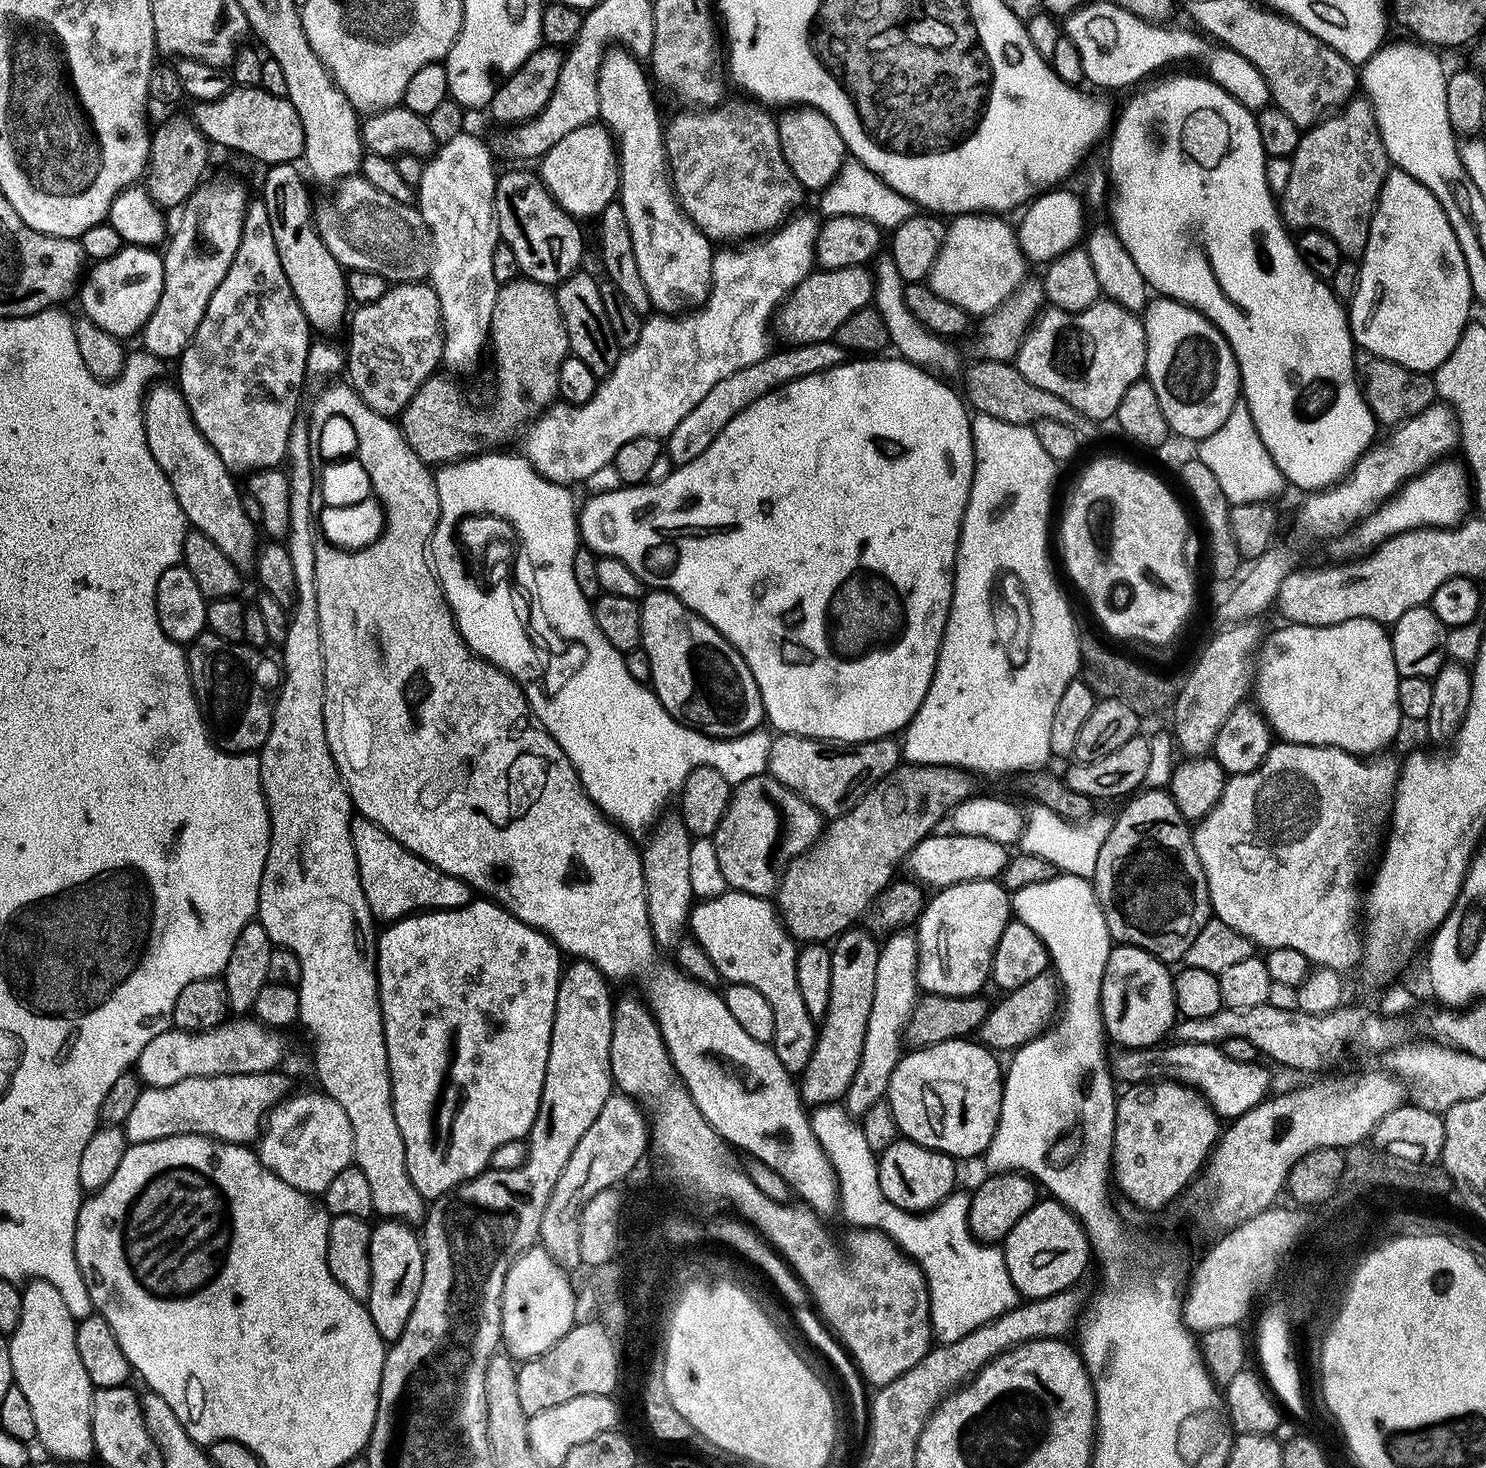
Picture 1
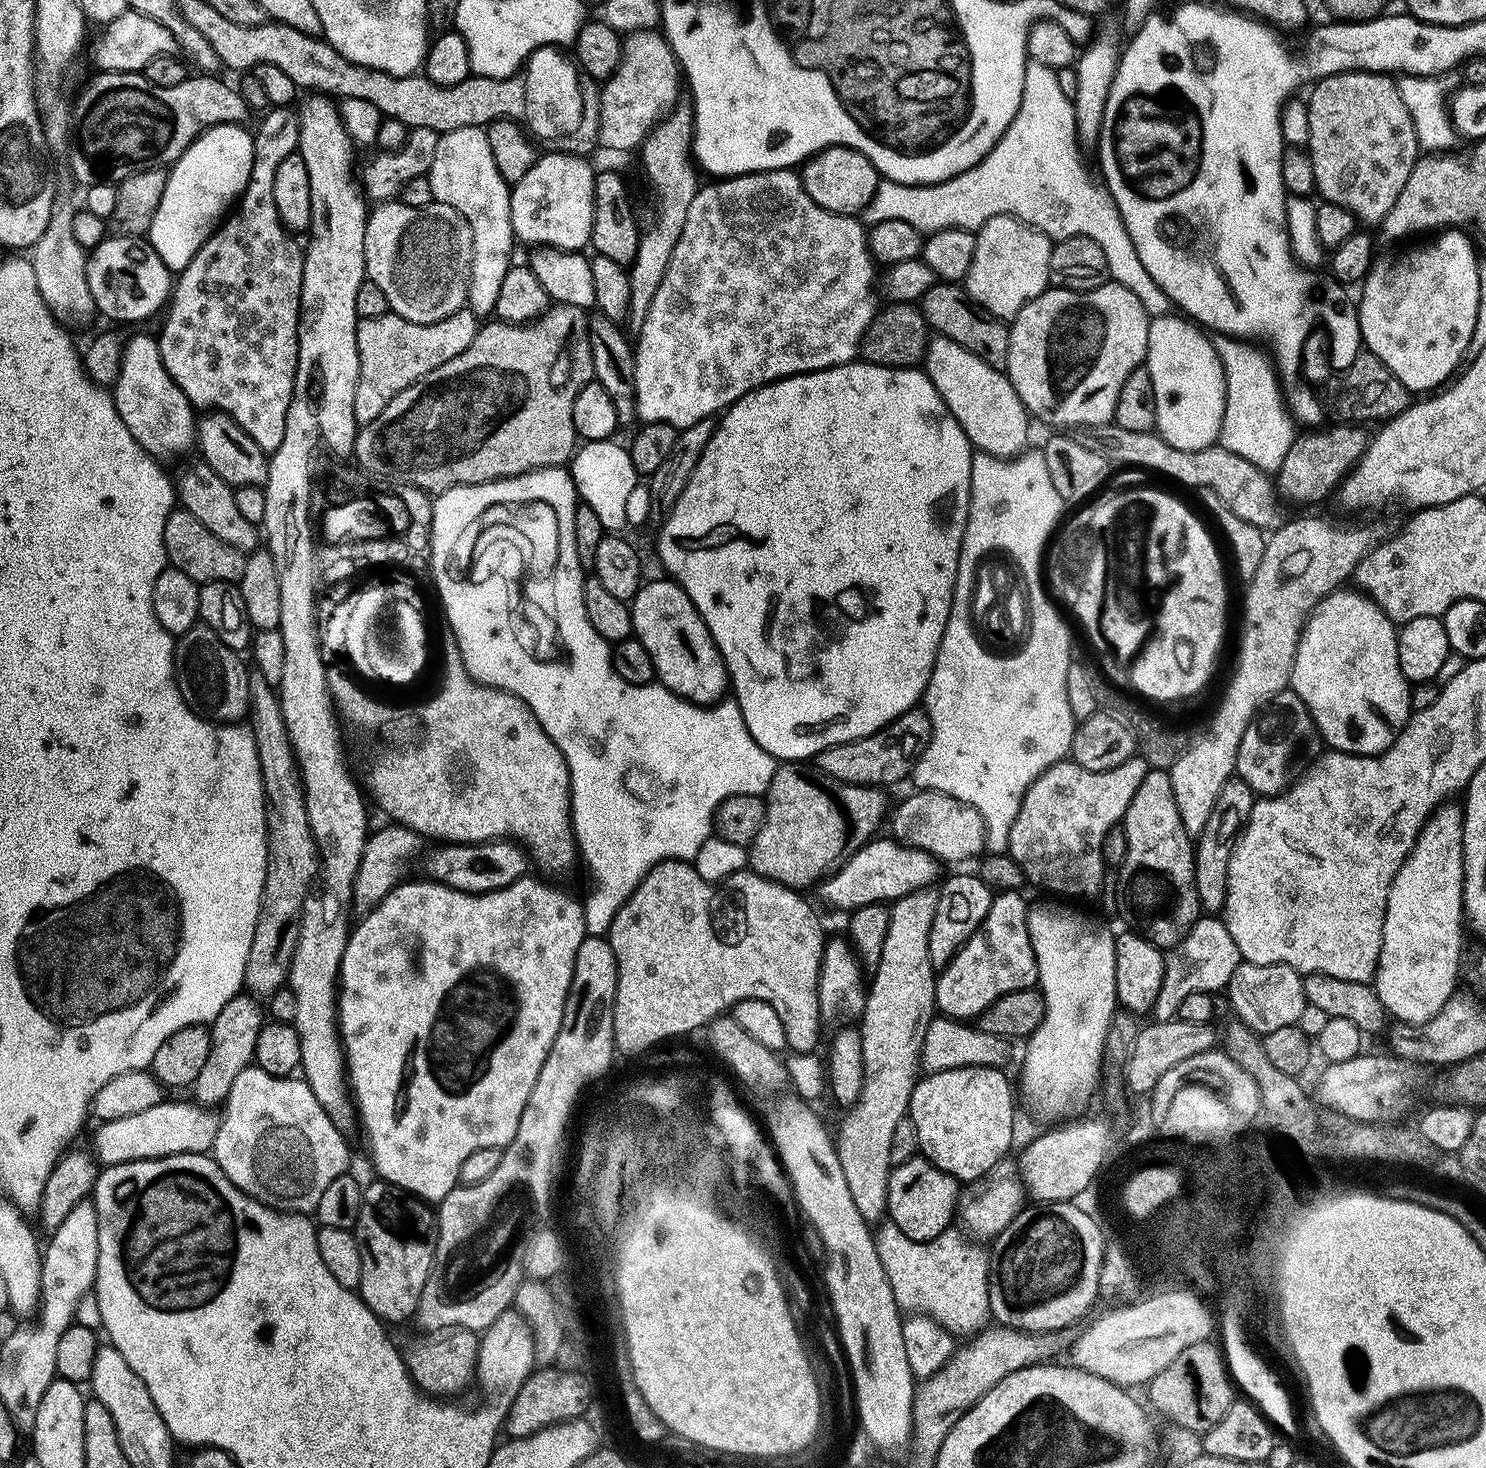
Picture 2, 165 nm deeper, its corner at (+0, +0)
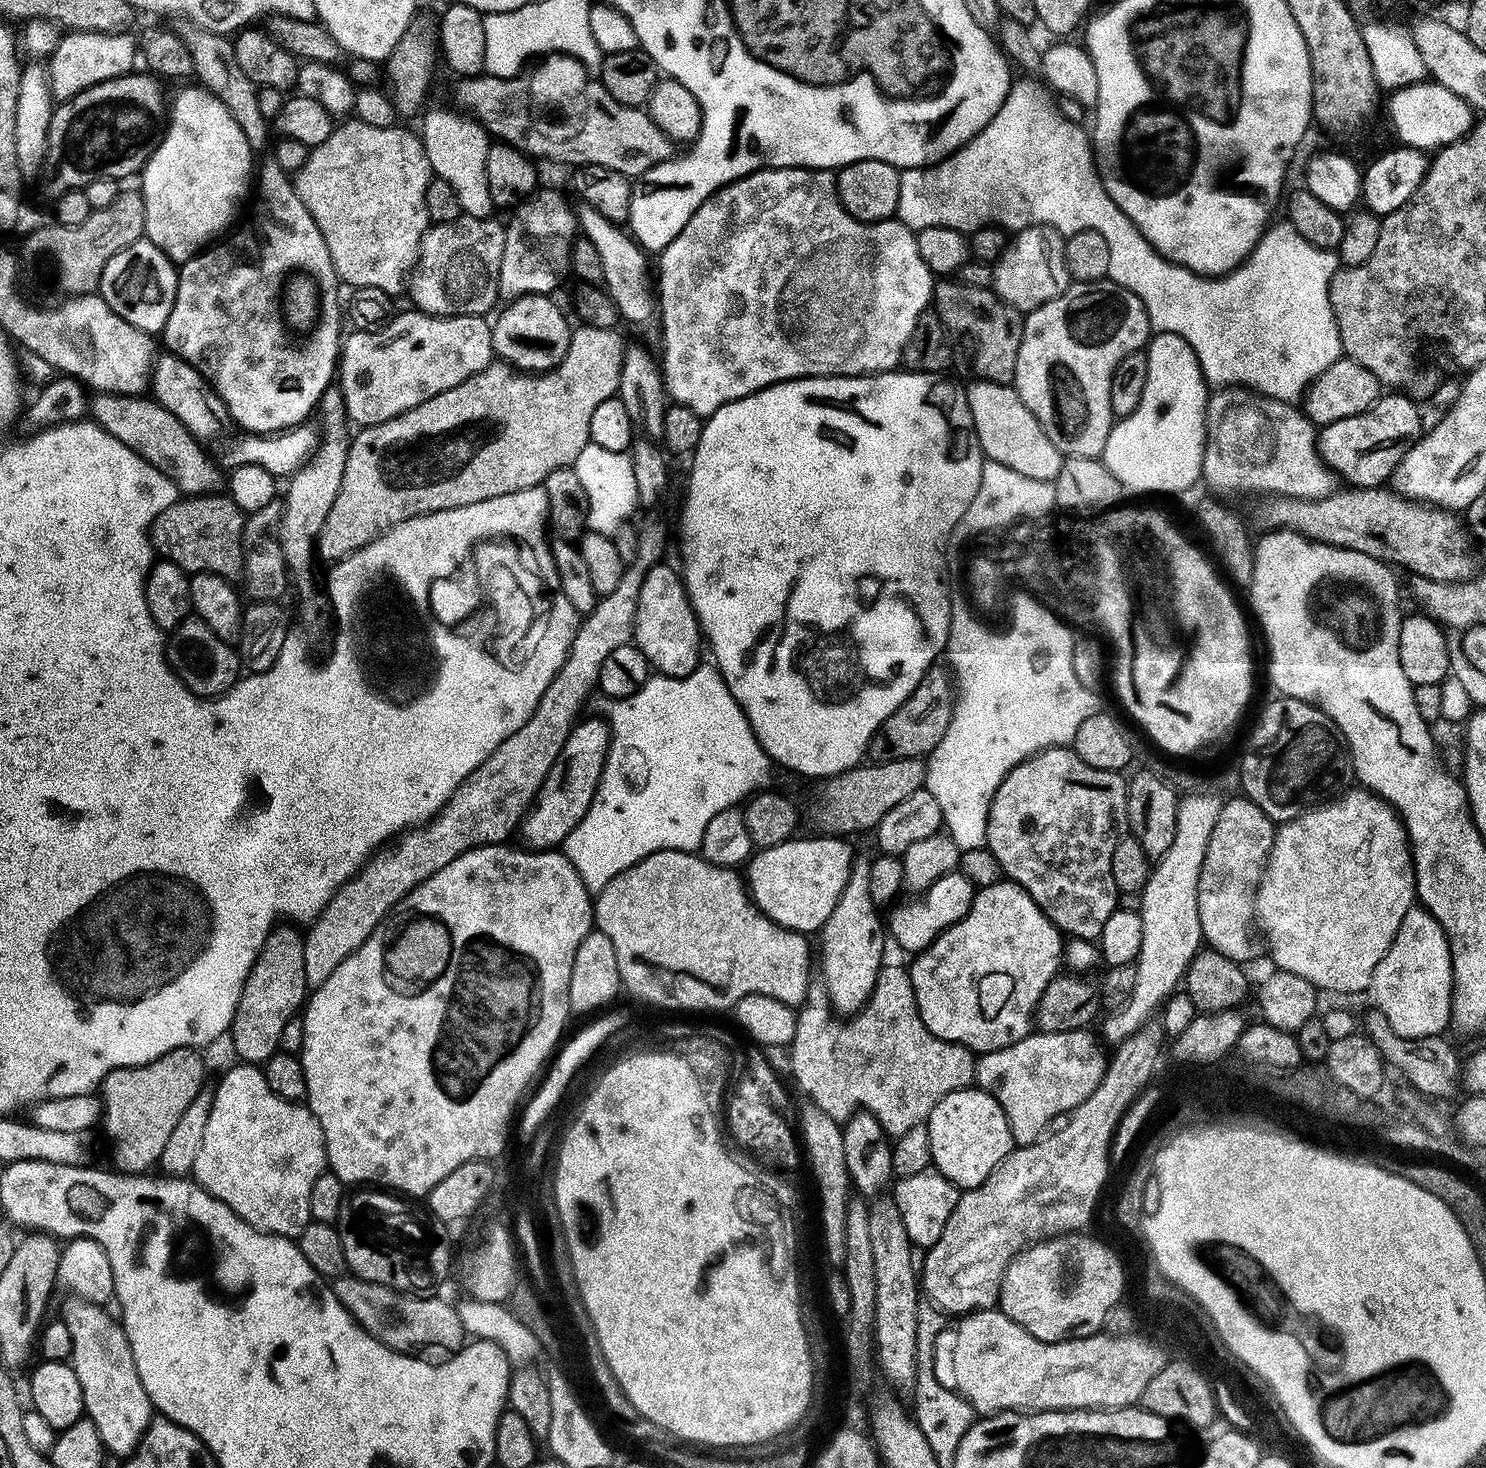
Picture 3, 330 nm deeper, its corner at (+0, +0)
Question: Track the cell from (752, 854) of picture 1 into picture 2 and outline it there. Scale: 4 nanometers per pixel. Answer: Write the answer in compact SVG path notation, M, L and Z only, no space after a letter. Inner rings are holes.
M784 762L779 765L770 782L764 801L762 830L748 848L748 863L751 871L767 880L778 882L784 888L797 890L812 889L829 875L845 858L855 854L863 844L877 835L880 823L885 823L890 812L888 796L883 787L867 788L847 784L838 778L828 776L808 762Z

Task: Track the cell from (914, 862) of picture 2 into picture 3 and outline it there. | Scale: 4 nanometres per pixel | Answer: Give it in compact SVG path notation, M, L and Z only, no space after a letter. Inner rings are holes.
M819 834L813 840L793 838L773 848L757 851L746 865L746 887L752 900L765 912L775 924L805 934L819 933L824 927L826 918L830 918L830 910L838 902L842 890L852 873L854 851L849 841L831 834Z

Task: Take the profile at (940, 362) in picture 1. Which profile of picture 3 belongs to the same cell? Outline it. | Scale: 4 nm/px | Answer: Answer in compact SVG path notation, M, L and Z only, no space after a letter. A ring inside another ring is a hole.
M973 379L971 383L966 388L968 405L974 418L976 441L985 457L1002 466L1010 466L1010 470L1018 470L1018 474L1026 474L1026 478L1055 481L1065 457L1058 446L1046 438L1046 430L1042 430L1038 418L1030 414L1015 387L989 380Z

